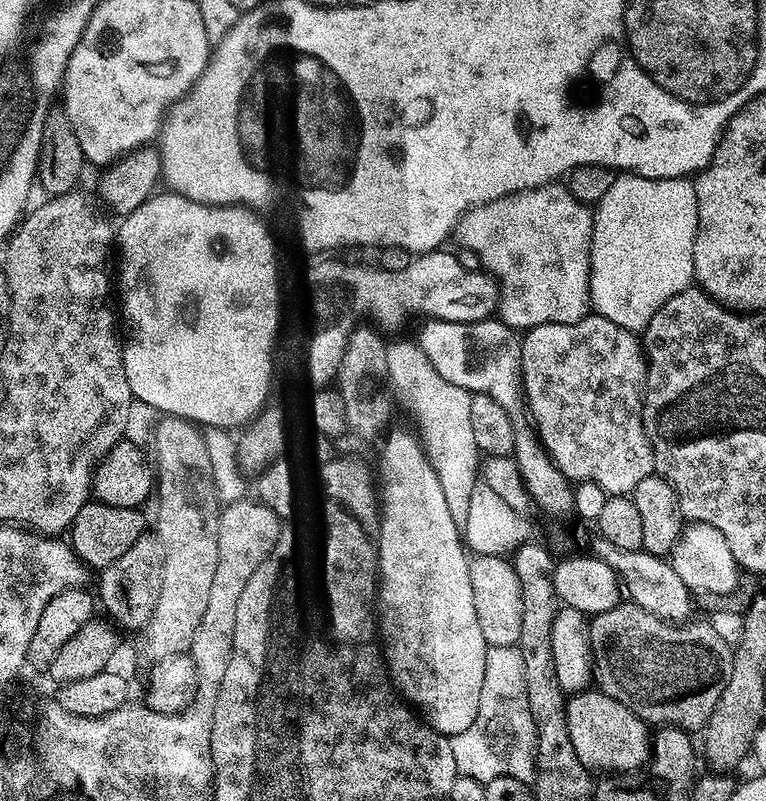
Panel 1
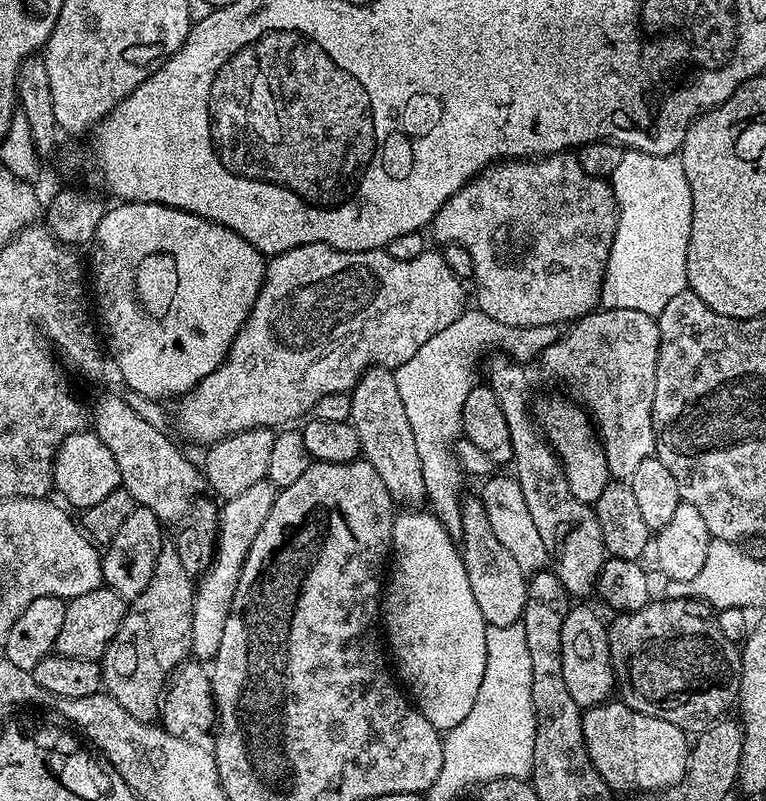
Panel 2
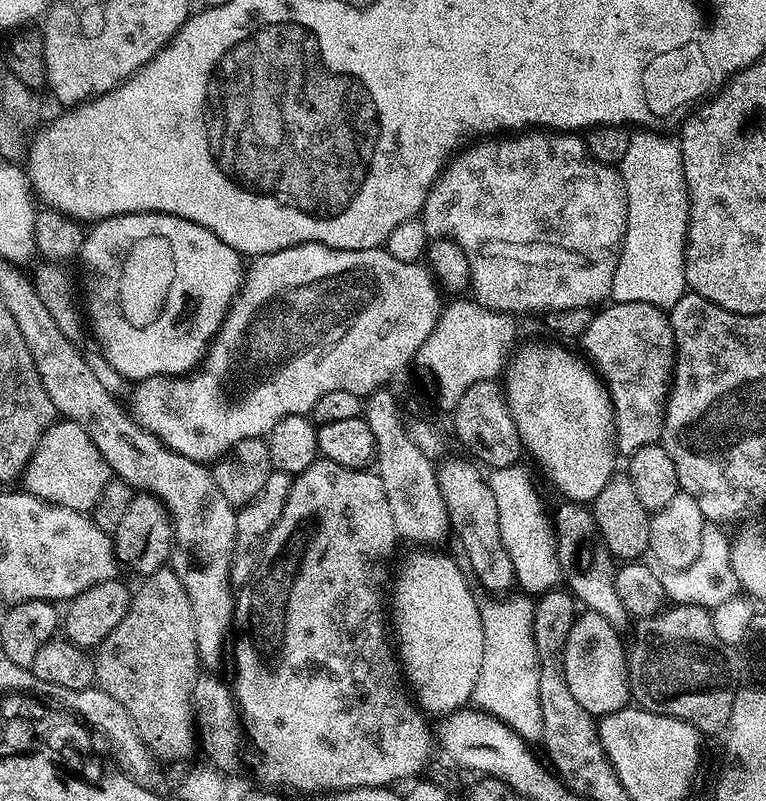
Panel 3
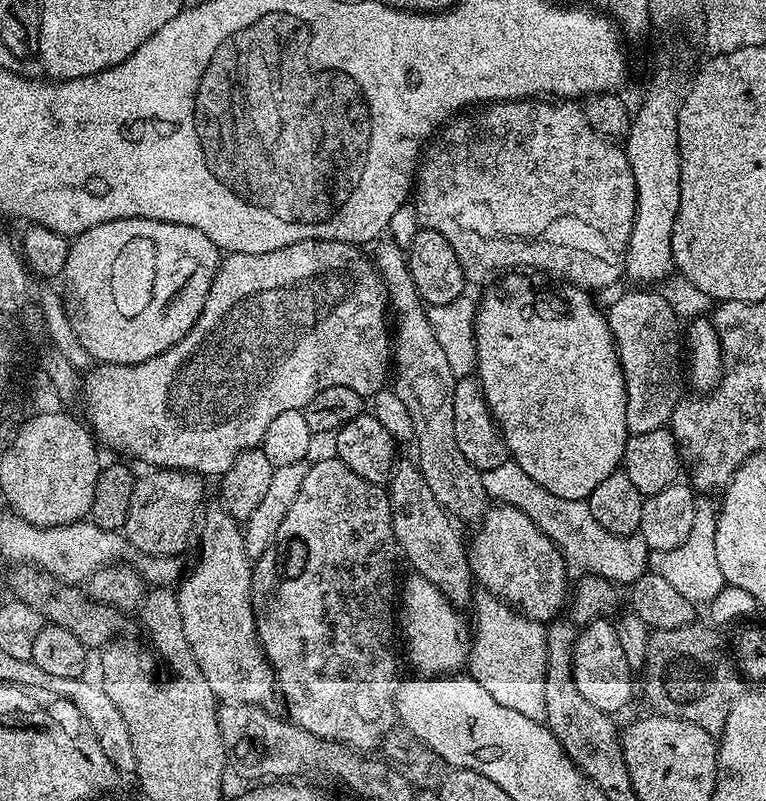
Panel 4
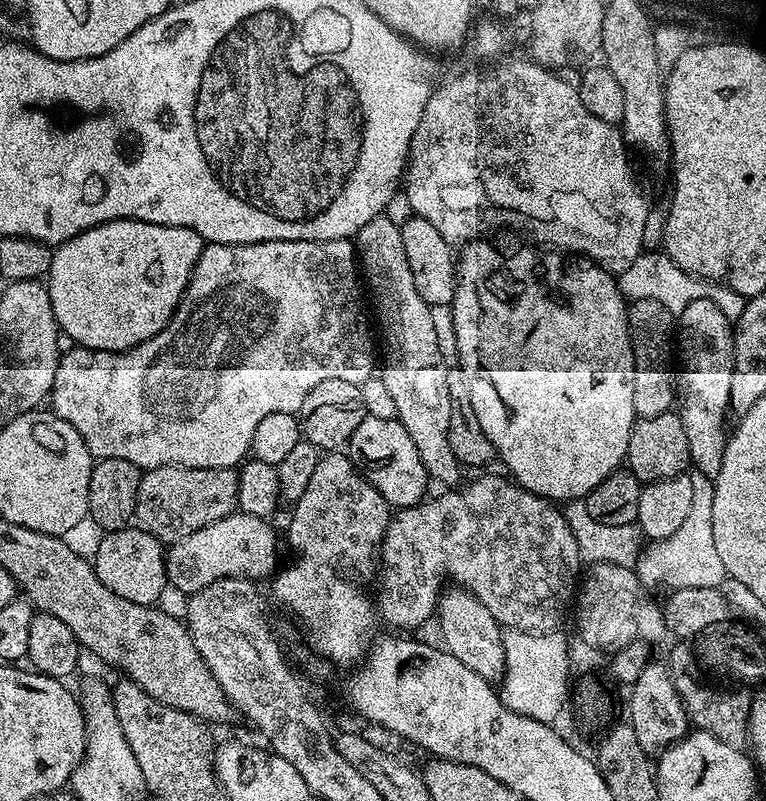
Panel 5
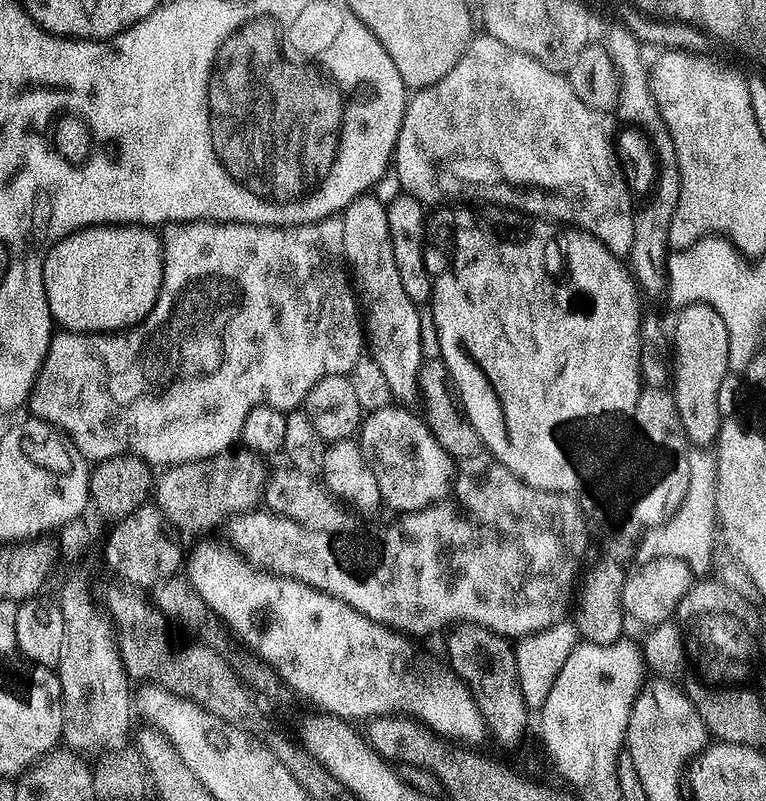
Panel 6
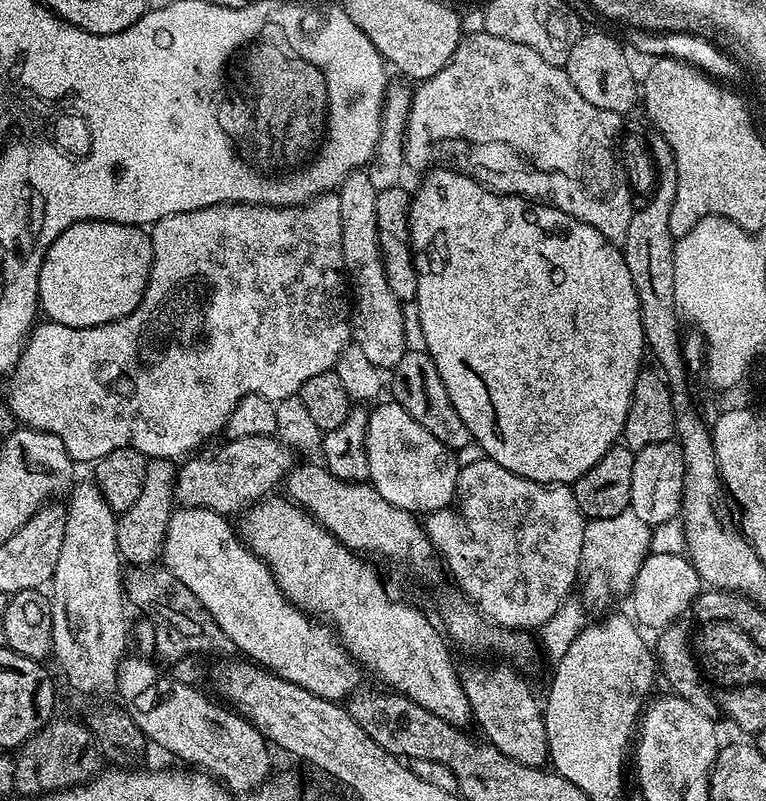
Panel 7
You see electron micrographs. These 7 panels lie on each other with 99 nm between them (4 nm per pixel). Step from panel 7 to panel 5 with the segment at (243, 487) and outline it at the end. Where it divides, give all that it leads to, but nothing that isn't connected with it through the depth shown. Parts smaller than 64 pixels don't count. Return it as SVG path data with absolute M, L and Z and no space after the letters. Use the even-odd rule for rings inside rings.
M167 464L147 469L141 475L134 520L139 527L169 545L237 511L237 498L236 468L187 468L181 464Z

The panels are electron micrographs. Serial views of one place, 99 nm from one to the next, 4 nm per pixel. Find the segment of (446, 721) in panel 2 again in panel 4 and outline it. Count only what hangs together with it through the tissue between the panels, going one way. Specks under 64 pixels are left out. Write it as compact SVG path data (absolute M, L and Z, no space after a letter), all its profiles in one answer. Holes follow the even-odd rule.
M409 575L398 596L398 632L404 635L408 656L424 676L456 674L465 667L470 651L470 632L464 629L457 605L451 604L426 577ZM404 588L404 593L403 592ZM401 595L401 596L400 596Z

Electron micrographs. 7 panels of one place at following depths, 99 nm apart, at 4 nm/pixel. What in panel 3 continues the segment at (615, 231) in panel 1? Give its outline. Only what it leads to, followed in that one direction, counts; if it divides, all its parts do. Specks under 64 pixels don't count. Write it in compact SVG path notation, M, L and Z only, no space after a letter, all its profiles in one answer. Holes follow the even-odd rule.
M636 130L629 135L626 146L626 158L622 158L618 165L618 171L624 189L626 190L626 234L624 235L624 246L620 249L620 261L614 270L614 282L612 283L611 299L617 304L622 302L646 302L655 308L670 310L678 298L682 298L686 291L684 283L684 243L688 240L688 187L684 177L684 167L682 166L682 154L680 153L679 139L667 140L664 136L659 136L656 130Z

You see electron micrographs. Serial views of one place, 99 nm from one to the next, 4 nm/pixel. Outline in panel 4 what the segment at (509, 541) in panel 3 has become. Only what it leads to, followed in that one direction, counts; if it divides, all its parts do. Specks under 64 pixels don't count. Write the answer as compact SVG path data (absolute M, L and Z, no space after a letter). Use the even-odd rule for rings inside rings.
M511 458L506 462L502 462L502 466L494 466L494 470L481 472L480 477L486 494L493 501L509 504L518 510L522 510L522 514L526 514L526 518L534 521L556 543L560 553L564 556L564 563L568 565L573 573L598 575L611 581L615 586L622 586L622 584L631 586L649 571L648 555L650 550L644 539L638 534L631 536L610 534L610 530L606 530L606 526L602 526L594 519L594 514L590 514L590 506L587 500L558 498L558 494L550 494L550 490L542 490L542 486L538 486L538 482L534 482L534 478L530 478L530 474L526 474L526 470L522 470L522 466L518 466L516 461Z

